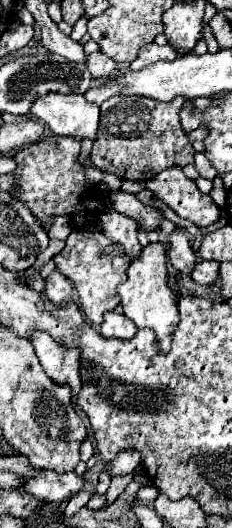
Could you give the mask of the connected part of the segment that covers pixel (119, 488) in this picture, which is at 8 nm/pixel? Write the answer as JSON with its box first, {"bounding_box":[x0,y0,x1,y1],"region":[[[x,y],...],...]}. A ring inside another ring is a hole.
{"bounding_box":[106,465,144,505],"region":[[[140,465],[136,471],[131,474],[124,476],[114,477],[111,481],[111,484],[106,492],[107,505],[113,503],[124,491],[127,485],[133,481],[134,476],[138,472],[144,472],[143,466]],[[139,470],[139,471],[138,471]]]}

